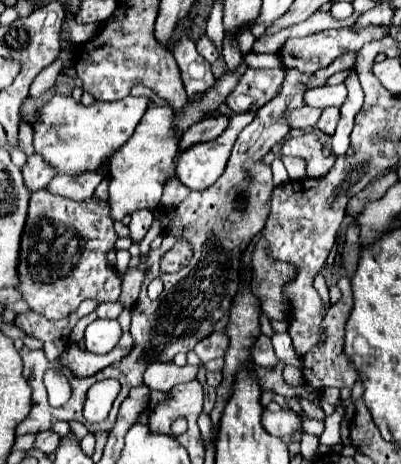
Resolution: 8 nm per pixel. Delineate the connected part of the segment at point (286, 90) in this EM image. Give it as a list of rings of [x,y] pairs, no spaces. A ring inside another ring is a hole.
[[[343,55],[343,57],[337,59],[337,63],[331,63],[331,67],[325,67],[323,71],[315,71],[315,75],[303,75],[301,71],[285,71],[283,87],[279,89],[275,99],[271,99],[267,105],[263,105],[257,111],[253,123],[249,123],[239,133],[223,175],[211,187],[207,187],[203,191],[191,191],[191,195],[185,201],[181,201],[179,207],[173,211],[171,231],[163,233],[163,245],[159,249],[149,251],[147,255],[143,255],[147,271],[145,271],[145,279],[143,279],[143,285],[141,285],[139,299],[133,305],[133,309],[131,309],[131,315],[133,315],[133,319],[131,319],[133,363],[137,363],[137,365],[125,365],[125,357],[123,357],[119,363],[113,363],[113,365],[105,367],[103,371],[95,373],[93,377],[77,379],[59,363],[59,360],[47,361],[41,349],[39,351],[31,351],[27,347],[21,349],[21,359],[25,363],[23,365],[25,379],[43,379],[47,369],[55,368],[67,377],[67,381],[71,383],[73,395],[71,395],[71,399],[63,407],[53,409],[47,403],[45,385],[33,381],[31,383],[31,389],[33,389],[31,413],[29,413],[27,419],[23,419],[23,423],[19,423],[17,435],[47,431],[57,421],[79,421],[91,433],[95,433],[95,431],[109,431],[109,427],[115,425],[115,419],[117,419],[117,413],[119,413],[119,405],[129,395],[131,387],[139,387],[139,383],[143,383],[141,377],[143,377],[145,369],[151,363],[155,363],[155,361],[161,361],[161,363],[173,361],[173,357],[177,353],[191,351],[197,341],[201,341],[203,337],[207,337],[213,331],[215,323],[231,309],[231,299],[239,291],[241,255],[243,255],[245,247],[251,243],[251,239],[263,229],[265,219],[269,215],[269,205],[267,203],[269,203],[271,189],[273,189],[273,179],[271,179],[271,167],[263,165],[261,157],[275,143],[279,143],[283,137],[287,137],[289,127],[283,121],[283,113],[287,109],[303,107],[303,91],[305,89],[301,89],[299,83],[305,83],[307,87],[321,87],[327,77],[331,77],[337,71],[351,69],[353,65],[355,65],[355,57],[353,55]],[[241,189],[245,189],[245,191],[241,191]],[[239,195],[243,195],[247,199],[247,209],[245,211],[235,209],[235,201],[239,199]],[[183,237],[185,239],[189,237],[189,245],[193,249],[193,257],[179,273],[161,275],[161,279],[163,279],[163,293],[159,295],[159,299],[151,301],[147,297],[147,285],[149,285],[151,279],[155,279],[159,275],[159,259],[167,251],[167,247],[173,247]],[[233,237],[237,239],[237,245],[233,243]],[[107,377],[113,377],[113,379],[117,379],[121,383],[121,393],[115,399],[115,405],[113,405],[109,417],[101,425],[87,423],[83,419],[83,415],[81,415],[85,393],[87,393],[87,389],[93,383],[97,383],[101,379],[107,379]]]

